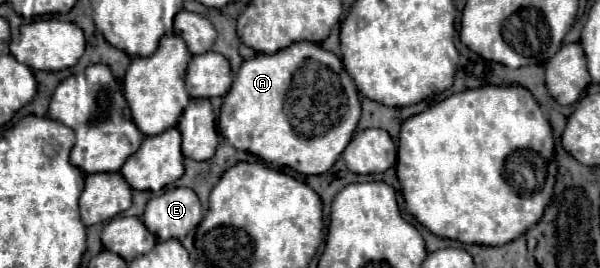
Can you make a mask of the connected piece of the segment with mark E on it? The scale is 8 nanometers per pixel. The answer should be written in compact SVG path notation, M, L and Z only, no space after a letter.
M191 188L165 190L161 196L155 196L147 202L145 214L143 214L145 226L149 226L149 230L153 230L153 234L157 234L157 240L169 240L169 238L183 240L187 236L187 232L201 222L201 218L203 218L203 208L201 208L197 194Z

